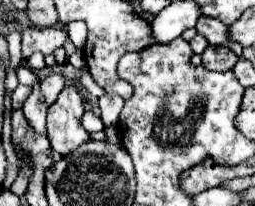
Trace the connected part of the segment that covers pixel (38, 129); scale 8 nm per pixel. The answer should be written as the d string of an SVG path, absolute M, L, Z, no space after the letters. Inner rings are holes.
M39 83L33 85L33 91L31 95L27 97L25 105L23 105L23 115L29 123L29 129L33 129L35 133L39 135L45 135L45 115L47 115L47 105L41 97L41 91L39 91Z

